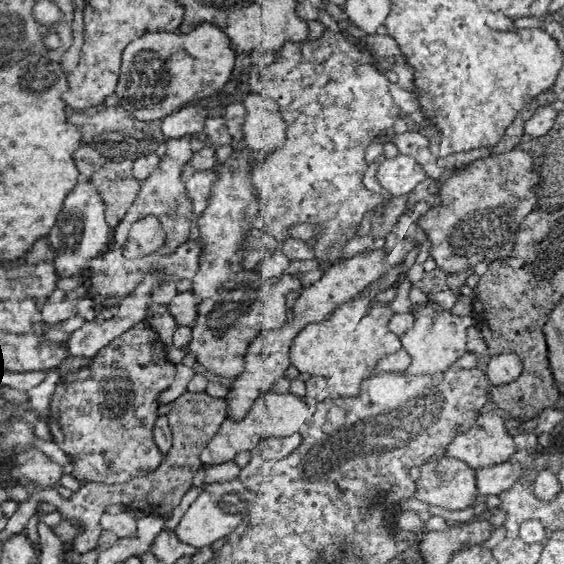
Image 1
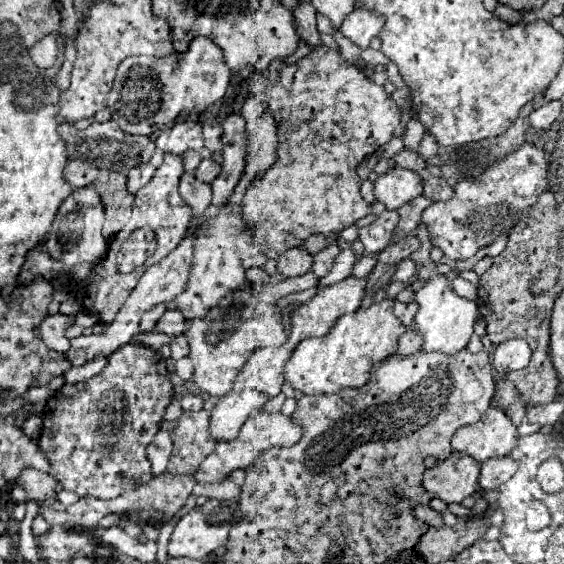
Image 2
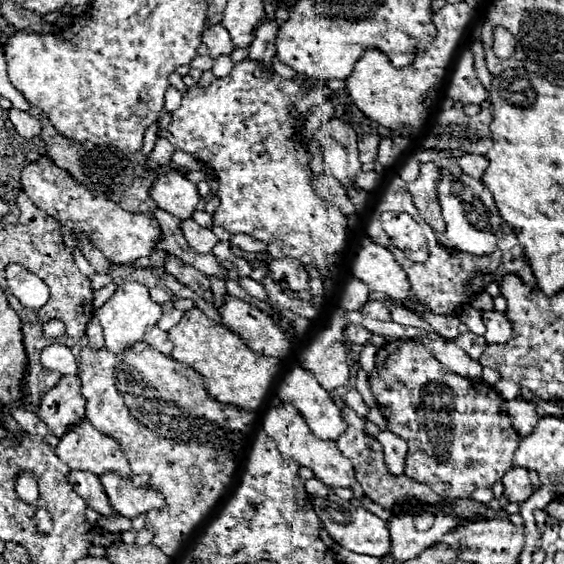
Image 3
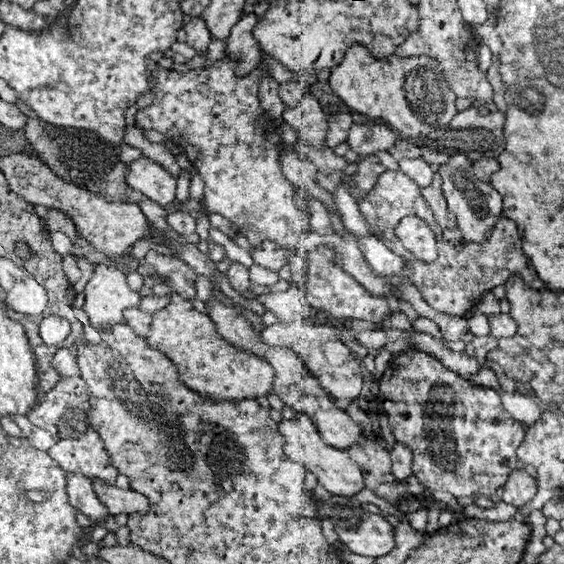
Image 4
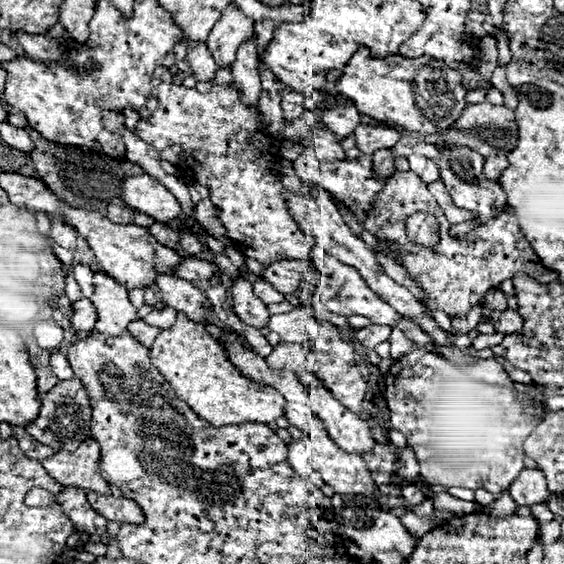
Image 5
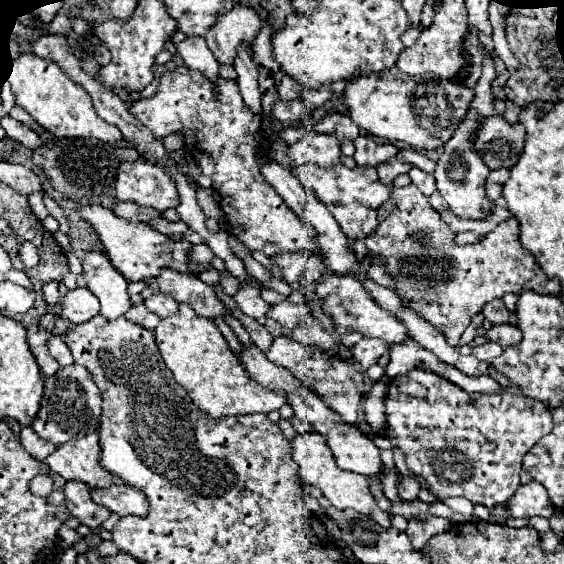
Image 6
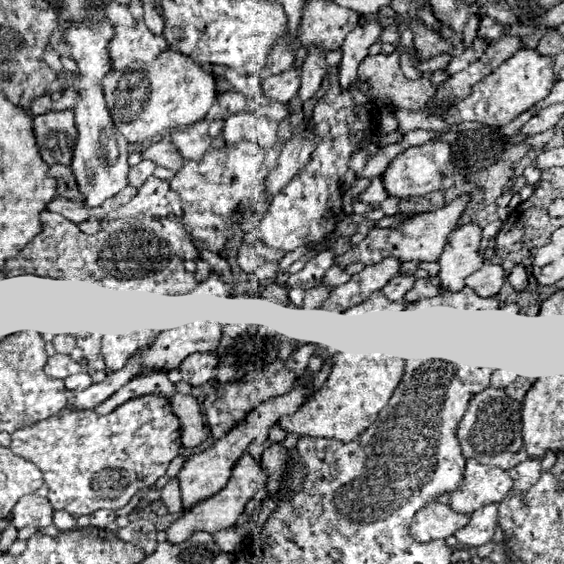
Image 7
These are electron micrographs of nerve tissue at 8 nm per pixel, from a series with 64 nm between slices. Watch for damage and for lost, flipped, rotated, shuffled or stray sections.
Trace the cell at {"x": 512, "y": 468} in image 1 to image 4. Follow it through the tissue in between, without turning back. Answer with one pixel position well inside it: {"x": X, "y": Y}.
{"x": 80, "y": 492}

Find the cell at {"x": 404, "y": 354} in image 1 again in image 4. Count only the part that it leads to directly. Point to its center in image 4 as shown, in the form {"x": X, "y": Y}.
{"x": 140, "y": 322}

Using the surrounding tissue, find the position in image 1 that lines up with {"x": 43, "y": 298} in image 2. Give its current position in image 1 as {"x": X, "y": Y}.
{"x": 48, "y": 286}

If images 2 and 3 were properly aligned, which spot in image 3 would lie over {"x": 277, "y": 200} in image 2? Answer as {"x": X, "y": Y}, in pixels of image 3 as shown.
{"x": 306, "y": 212}

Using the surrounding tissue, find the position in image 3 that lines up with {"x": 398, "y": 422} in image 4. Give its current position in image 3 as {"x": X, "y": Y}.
{"x": 390, "y": 420}

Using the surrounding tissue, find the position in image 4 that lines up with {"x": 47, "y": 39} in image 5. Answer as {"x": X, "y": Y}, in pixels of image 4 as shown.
{"x": 41, "y": 22}

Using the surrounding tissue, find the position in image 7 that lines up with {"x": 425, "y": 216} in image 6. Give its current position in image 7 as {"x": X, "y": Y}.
{"x": 138, "y": 208}

